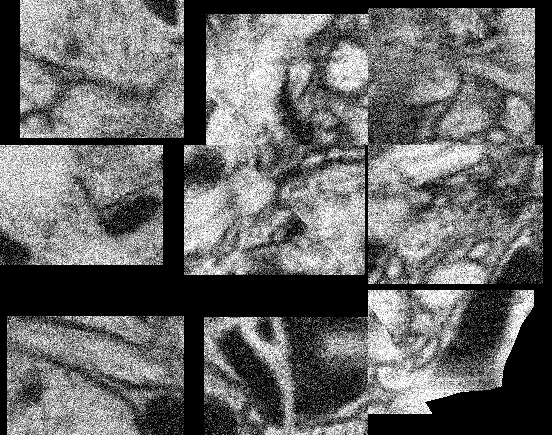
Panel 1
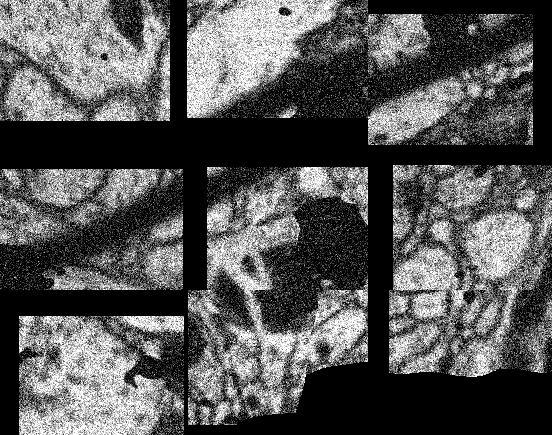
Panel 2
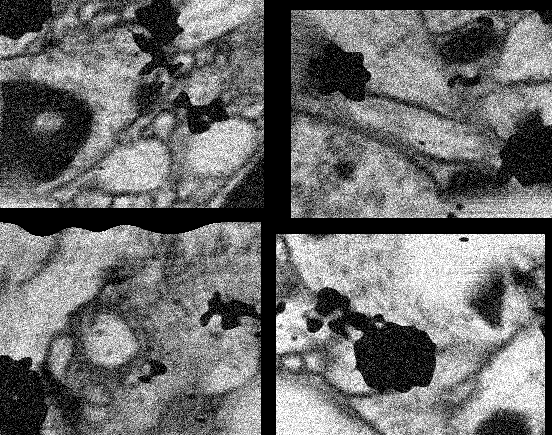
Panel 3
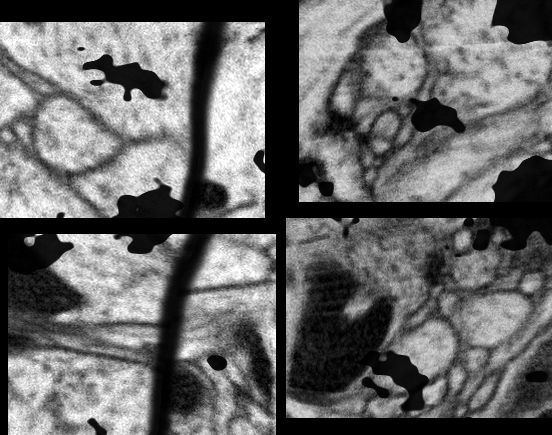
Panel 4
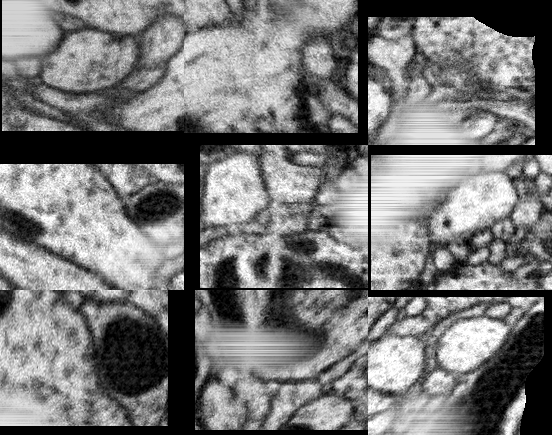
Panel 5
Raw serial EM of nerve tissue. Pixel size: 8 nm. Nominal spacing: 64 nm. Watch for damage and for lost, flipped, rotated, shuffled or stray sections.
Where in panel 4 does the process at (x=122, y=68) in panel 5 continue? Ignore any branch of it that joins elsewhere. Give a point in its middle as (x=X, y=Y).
(x=64, y=135)

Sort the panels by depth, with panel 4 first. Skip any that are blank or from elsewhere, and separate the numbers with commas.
4, 2, 3, 1, 5

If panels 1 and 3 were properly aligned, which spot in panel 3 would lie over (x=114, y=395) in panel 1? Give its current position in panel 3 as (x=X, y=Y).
(x=423, y=170)

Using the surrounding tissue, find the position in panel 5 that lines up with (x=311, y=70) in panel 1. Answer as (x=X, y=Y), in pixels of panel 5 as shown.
(x=330, y=69)

